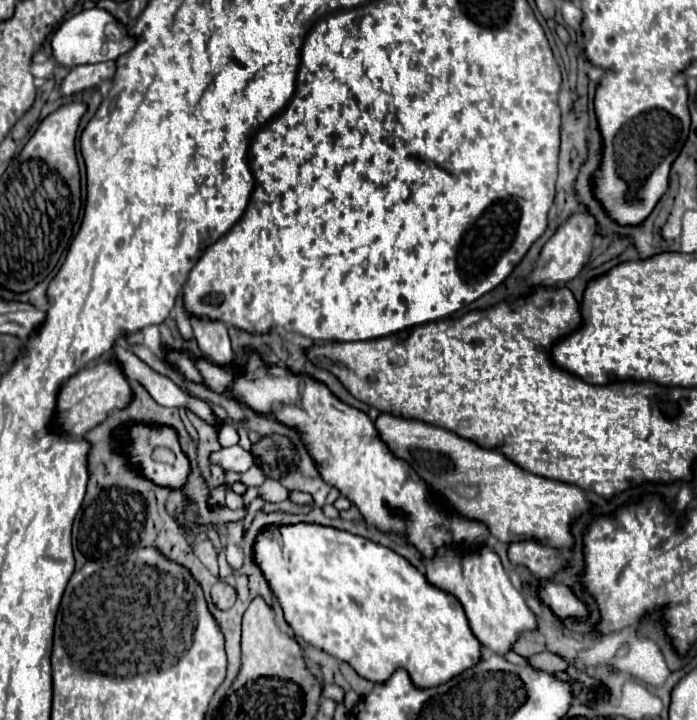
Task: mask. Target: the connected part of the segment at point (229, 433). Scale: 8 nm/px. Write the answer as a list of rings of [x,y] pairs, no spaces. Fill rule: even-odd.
[[[223,422],[221,432],[219,432],[219,444],[221,444],[221,446],[233,446],[233,444],[237,444],[237,440],[239,440],[239,436],[237,436],[235,426]]]

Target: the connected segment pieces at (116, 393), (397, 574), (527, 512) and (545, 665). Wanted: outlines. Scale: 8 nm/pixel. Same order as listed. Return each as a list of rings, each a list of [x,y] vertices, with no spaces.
[[[101,356],[95,362],[89,362],[81,372],[77,372],[73,378],[69,378],[57,400],[57,420],[55,426],[65,430],[71,438],[85,436],[91,428],[101,424],[113,410],[123,410],[133,400],[133,388],[129,380],[125,378],[121,366],[107,356]]]
[[[297,524],[269,528],[259,534],[255,556],[295,634],[351,664],[365,680],[375,684],[387,682],[397,668],[405,668],[415,686],[439,686],[481,660],[481,642],[473,636],[461,602],[453,594],[433,586],[403,556],[381,544],[329,526]]]
[[[381,414],[375,428],[391,452],[407,460],[449,508],[485,522],[497,540],[505,544],[537,540],[551,548],[573,550],[575,536],[571,524],[591,508],[591,502],[579,486],[531,474],[497,450],[481,448],[451,430],[419,420]]]
[[[545,650],[545,652],[541,652],[541,654],[533,654],[533,656],[529,658],[529,664],[531,664],[533,668],[545,670],[545,672],[553,672],[553,674],[563,672],[563,670],[569,668],[569,662],[567,662],[565,658],[561,658],[559,654],[553,654],[553,652],[549,652],[549,650]]]

